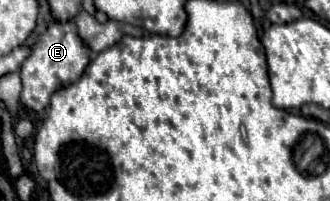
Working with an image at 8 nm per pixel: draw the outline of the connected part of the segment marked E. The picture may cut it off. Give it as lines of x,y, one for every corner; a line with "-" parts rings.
74,21
68,23
52,23
46,27
46,31
38,37
34,43
34,49
30,57
20,67
20,79
22,79
22,93
20,101
30,111
44,111
50,105
50,97
54,91
58,91
64,85
70,85
80,79
82,71
88,65
88,51
84,41
80,39

